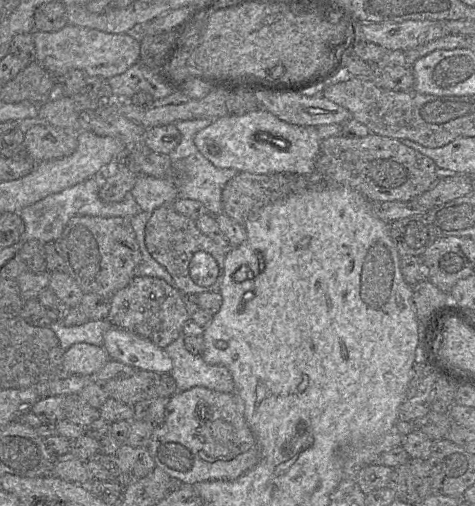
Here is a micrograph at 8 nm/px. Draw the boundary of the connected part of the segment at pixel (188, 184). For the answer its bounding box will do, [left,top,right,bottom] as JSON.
[131,118,239,216]

